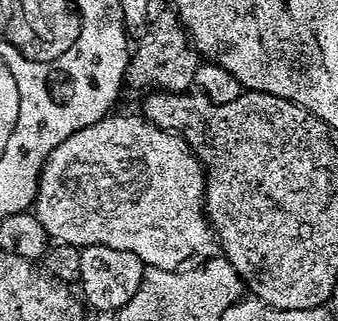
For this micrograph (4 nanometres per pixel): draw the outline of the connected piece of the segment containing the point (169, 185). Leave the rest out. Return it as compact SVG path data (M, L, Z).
M107 114L103 120L98 120L94 124L84 126L80 130L76 130L68 138L64 138L56 150L52 150L52 154L46 160L46 164L42 168L45 176L110 176L114 178L114 182L106 184L112 186L108 190L102 190L102 194L90 194L88 202L84 204L68 204L62 214L58 212L58 216L62 220L58 220L60 224L48 224L54 226L54 233L49 237L51 241L62 244L72 244L79 250L92 246L93 244L103 244L104 246L112 246L114 250L128 250L132 254L136 254L141 258L146 268L159 268L160 270L168 270L169 272L179 271L193 256L202 256L198 258L206 258L211 255L210 251L215 251L216 244L212 239L212 229L206 219L204 213L204 197L206 194L206 173L202 167L201 160L197 159L187 141L183 140L179 133L173 130L167 130L158 127L157 124L138 116L114 116L115 114Z

